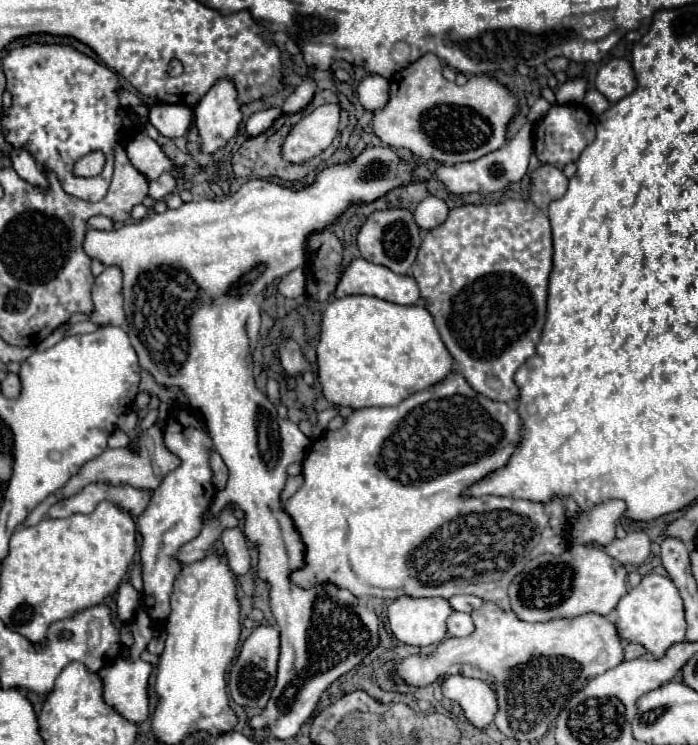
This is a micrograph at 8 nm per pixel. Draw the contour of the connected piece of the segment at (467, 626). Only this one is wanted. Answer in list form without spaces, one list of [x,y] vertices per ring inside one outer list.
[[[453,612],[447,620],[447,628],[451,636],[469,636],[473,632],[473,620],[471,614],[465,612]]]

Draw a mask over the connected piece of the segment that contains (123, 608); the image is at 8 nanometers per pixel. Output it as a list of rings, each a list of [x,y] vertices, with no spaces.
[[[123,582],[117,592],[117,620],[123,624],[133,622],[133,614],[139,602],[139,594],[129,582]]]

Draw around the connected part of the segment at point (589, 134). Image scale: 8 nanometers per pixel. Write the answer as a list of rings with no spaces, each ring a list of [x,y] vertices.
[[[553,104],[547,110],[547,114],[533,128],[535,154],[541,164],[553,164],[555,168],[563,170],[569,162],[577,162],[581,152],[593,142],[593,136],[595,136],[595,124],[583,106],[579,106],[579,104],[573,104],[573,106]]]

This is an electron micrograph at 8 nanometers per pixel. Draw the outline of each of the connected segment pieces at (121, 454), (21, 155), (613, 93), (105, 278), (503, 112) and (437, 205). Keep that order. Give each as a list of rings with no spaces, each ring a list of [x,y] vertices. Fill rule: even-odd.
[[[151,426],[149,430],[141,430],[137,434],[137,444],[133,446],[125,446],[125,448],[117,448],[111,450],[107,448],[101,456],[89,460],[63,488],[63,498],[79,492],[83,486],[91,484],[91,482],[101,482],[101,484],[113,484],[113,486],[133,486],[139,490],[149,490],[155,492],[161,484],[161,480],[173,470],[181,466],[181,460],[177,460],[177,456],[173,456],[173,452],[169,452],[169,448],[165,448],[163,442],[163,432],[157,426]]]
[[[13,148],[11,150],[11,162],[23,180],[37,184],[37,186],[43,186],[43,188],[47,186],[47,180],[41,174],[41,168],[33,160],[33,156],[29,156],[29,152],[25,152],[25,148]]]
[[[613,58],[607,64],[603,64],[595,78],[595,88],[611,102],[625,98],[629,92],[633,92],[637,86],[633,68],[623,58]]]
[[[109,266],[95,278],[93,286],[93,312],[89,320],[97,326],[121,326],[125,322],[123,310],[123,294],[121,294],[121,270],[117,266]]]
[[[425,54],[417,62],[409,64],[401,72],[391,78],[391,94],[389,102],[373,112],[373,132],[381,138],[381,142],[389,148],[405,148],[411,150],[415,158],[421,162],[443,162],[443,164],[461,164],[469,160],[479,160],[481,156],[499,150],[505,144],[505,128],[507,122],[517,112],[517,98],[503,88],[497,80],[487,76],[473,76],[467,84],[457,86],[449,82],[441,74],[441,62],[435,54]]]
[[[427,196],[423,202],[419,202],[419,206],[415,208],[413,214],[415,214],[415,222],[419,224],[419,228],[431,230],[431,228],[437,228],[439,224],[445,222],[449,208],[441,198]]]

